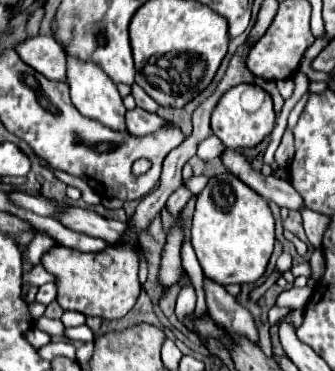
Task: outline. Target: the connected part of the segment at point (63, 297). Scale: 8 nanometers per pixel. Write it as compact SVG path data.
M238 48L238 52L234 54L234 58L232 58L232 62L230 62L230 66L228 66L228 72L226 72L226 76L222 78L222 82L218 84L216 92L214 92L210 98L206 98L206 100L194 110L194 114L192 114L194 132L190 134L190 138L186 138L178 148L174 148L174 150L166 156L166 160L164 160L164 170L162 170L162 178L160 178L160 186L158 186L158 190L154 190L154 192L150 192L148 196L142 198L142 202L138 204L134 216L128 220L126 236L124 236L120 242L108 246L108 248L102 250L102 252L80 252L80 250L66 248L66 246L54 246L54 248L50 248L50 250L42 256L42 266L56 278L56 288L58 288L56 300L58 300L58 304L60 304L64 310L80 310L80 312L86 314L86 316L102 316L102 318L112 320L112 318L122 318L122 316L136 304L136 298L138 298L138 294L140 294L140 290L142 290L142 286L140 286L140 282L138 282L138 266L140 266L140 262L138 262L138 260L140 260L140 256L138 256L138 250L140 250L140 240L138 240L138 238L140 238L140 236L138 236L138 234L144 232L144 230L148 230L150 222L158 216L158 212L160 212L162 206L166 204L168 196L182 184L182 166L196 154L198 144L200 144L204 138L212 136L210 114L212 114L212 110L216 108L220 96L222 96L226 90L230 90L232 86L236 86L236 84L240 84L240 82L252 82L252 84L262 86L262 88L272 96L274 104L278 104L278 106L284 104L284 100L282 100L282 96L280 96L280 92L278 92L278 88L276 88L274 82L260 80L260 78L256 78L256 76L252 76L252 74L248 72L248 68L246 68L244 62L242 62L242 54L244 54L244 52L246 52L244 48Z

